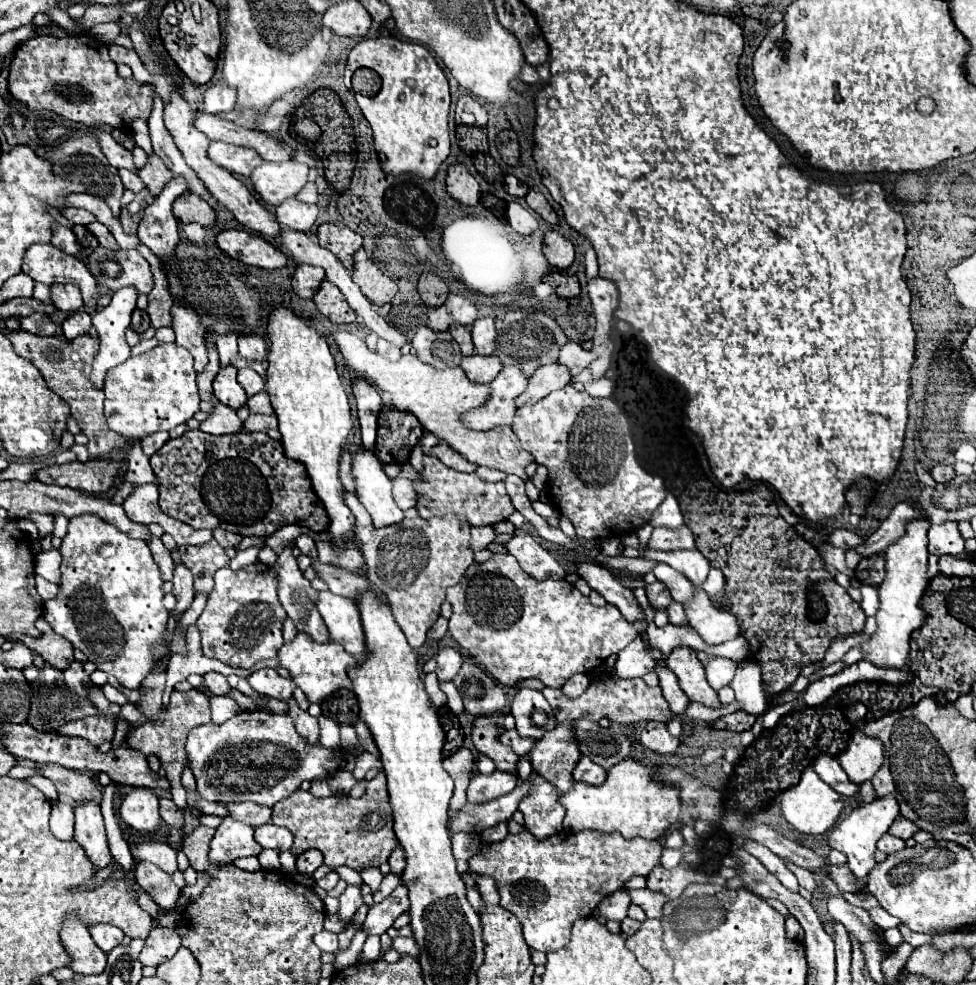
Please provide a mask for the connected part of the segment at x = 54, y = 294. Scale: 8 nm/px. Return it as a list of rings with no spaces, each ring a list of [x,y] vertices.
[[[70,283],[68,285],[52,285],[50,287],[50,299],[64,313],[74,313],[84,305],[80,289],[72,287]]]

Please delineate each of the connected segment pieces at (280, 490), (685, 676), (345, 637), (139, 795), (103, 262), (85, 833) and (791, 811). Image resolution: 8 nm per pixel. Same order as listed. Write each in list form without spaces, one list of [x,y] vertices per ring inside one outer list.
[[[188,431],[188,433],[184,433],[178,439],[168,439],[168,443],[162,449],[158,449],[154,453],[154,457],[150,457],[150,463],[152,463],[152,469],[154,469],[156,479],[158,479],[160,509],[166,515],[170,515],[170,517],[174,517],[178,521],[184,521],[184,523],[192,525],[194,529],[216,529],[216,527],[222,527],[222,529],[232,531],[232,533],[238,533],[242,537],[268,537],[274,531],[278,531],[282,525],[288,525],[288,523],[304,525],[306,529],[310,529],[314,533],[322,533],[322,531],[328,529],[328,513],[324,511],[324,505],[320,503],[320,499],[316,499],[316,493],[312,491],[312,483],[308,483],[308,473],[304,471],[304,465],[302,463],[296,463],[294,459],[288,459],[284,455],[282,443],[270,439],[266,433],[242,433],[240,431],[240,433],[234,433],[234,435],[216,437],[216,435],[204,433],[204,431]]]
[[[690,647],[674,649],[666,659],[666,667],[678,677],[678,683],[690,701],[702,703],[710,709],[722,707],[718,693],[706,681],[704,665],[698,661],[696,653]]]
[[[320,591],[318,611],[330,631],[332,641],[340,643],[350,655],[366,655],[366,639],[356,601],[338,597],[330,591]]]
[[[132,789],[120,805],[120,817],[138,831],[154,831],[160,823],[158,797],[152,789]]]
[[[96,247],[88,257],[88,271],[98,279],[98,283],[112,291],[132,285],[140,293],[148,295],[154,287],[150,265],[138,251],[108,251],[104,247]]]
[[[76,803],[74,805],[74,839],[84,847],[88,859],[96,867],[96,871],[110,865],[108,839],[104,831],[104,821],[98,803]]]
[[[808,767],[808,771],[804,771],[804,775],[800,777],[800,783],[790,787],[788,791],[784,791],[780,795],[780,809],[782,809],[782,815],[786,817],[786,821],[800,833],[810,833],[810,835],[820,835],[820,833],[826,833],[830,831],[836,821],[840,819],[842,815],[842,809],[844,809],[844,799],[830,787],[826,785],[814,769]]]

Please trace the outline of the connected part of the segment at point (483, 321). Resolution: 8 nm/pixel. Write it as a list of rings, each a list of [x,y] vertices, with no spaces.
[[[480,317],[470,327],[472,339],[476,345],[476,353],[480,355],[492,355],[494,353],[494,341],[496,341],[496,327],[492,317]]]

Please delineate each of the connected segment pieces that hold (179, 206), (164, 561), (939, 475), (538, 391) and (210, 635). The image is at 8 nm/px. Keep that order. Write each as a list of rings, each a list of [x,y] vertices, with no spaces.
[[[194,193],[180,195],[180,199],[176,199],[172,211],[174,211],[176,219],[182,223],[196,221],[200,225],[214,225],[214,221],[216,221],[214,209],[202,197],[196,197]]]
[[[154,537],[154,541],[150,543],[150,551],[154,555],[154,561],[156,561],[160,573],[162,573],[162,579],[170,581],[172,573],[174,573],[174,563],[172,563],[172,557],[170,557],[168,549],[164,547],[164,543],[158,537]]]
[[[936,465],[936,467],[930,471],[930,475],[934,477],[936,483],[946,483],[946,481],[954,479],[956,473],[954,473],[954,469],[948,467],[948,465]]]
[[[560,363],[544,365],[544,367],[540,367],[540,369],[530,377],[528,391],[522,393],[522,395],[516,399],[516,405],[518,405],[518,407],[522,407],[522,405],[534,405],[534,403],[538,403],[540,399],[544,399],[548,393],[566,387],[570,381],[572,381],[572,375],[570,375],[568,367],[564,367],[564,365],[560,365]]]
[[[260,561],[238,571],[222,567],[220,571],[216,571],[214,581],[216,585],[208,597],[206,609],[196,621],[202,633],[204,655],[226,665],[246,669],[262,659],[276,657],[278,649],[284,645],[282,623],[286,619],[286,611],[278,601],[274,567]]]

